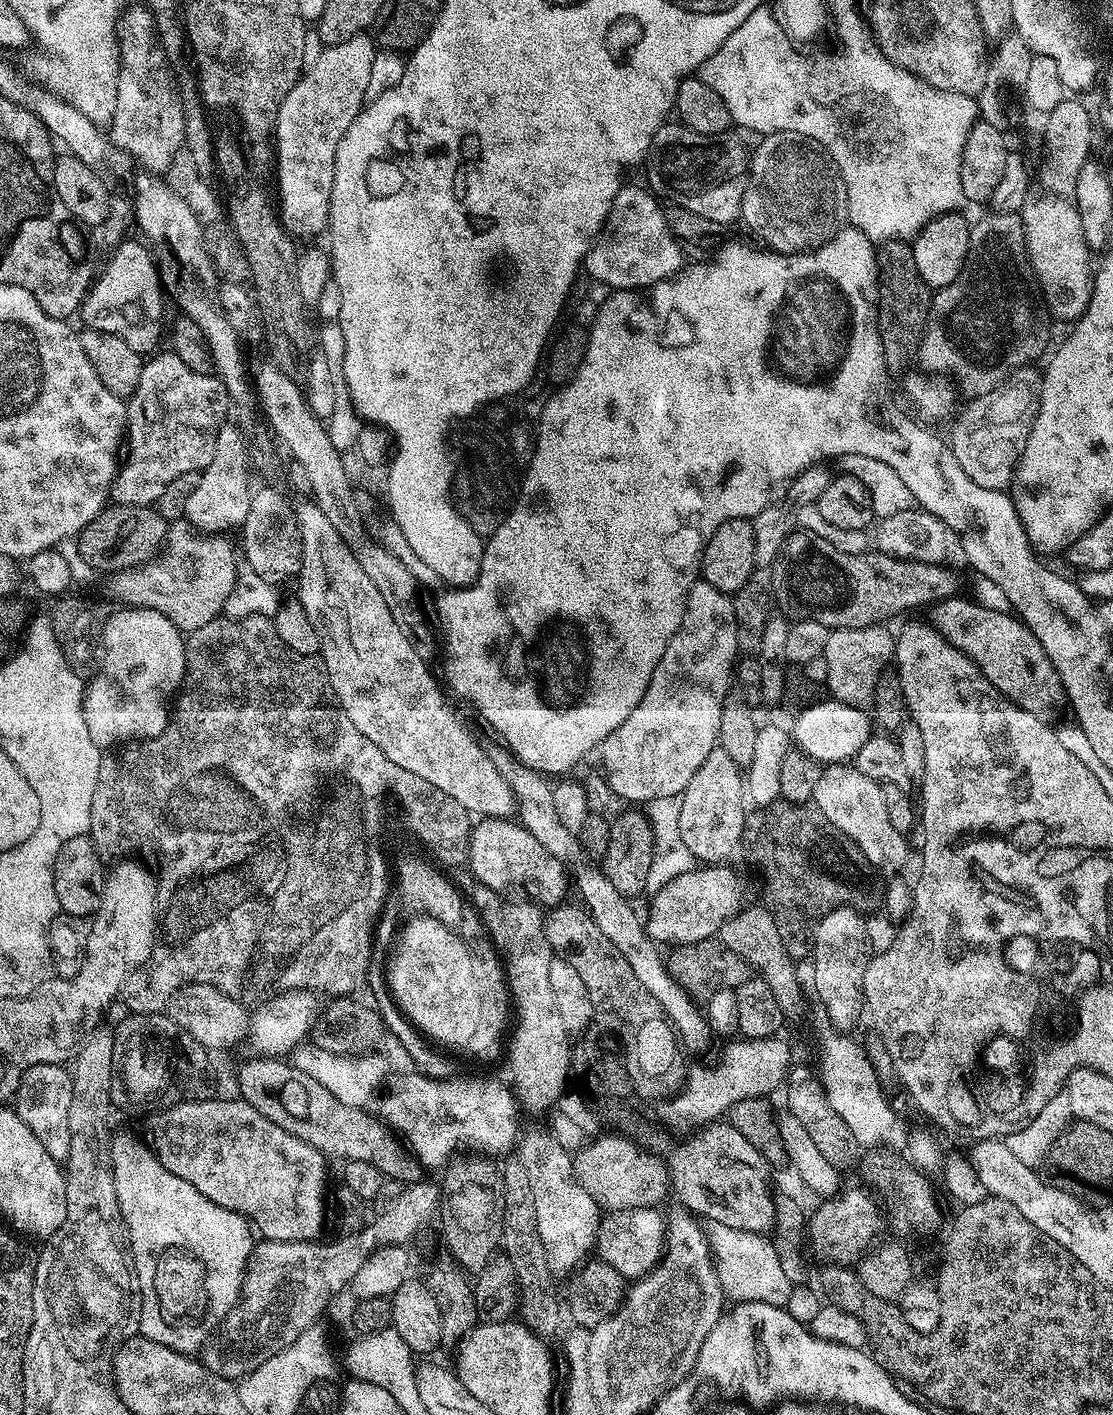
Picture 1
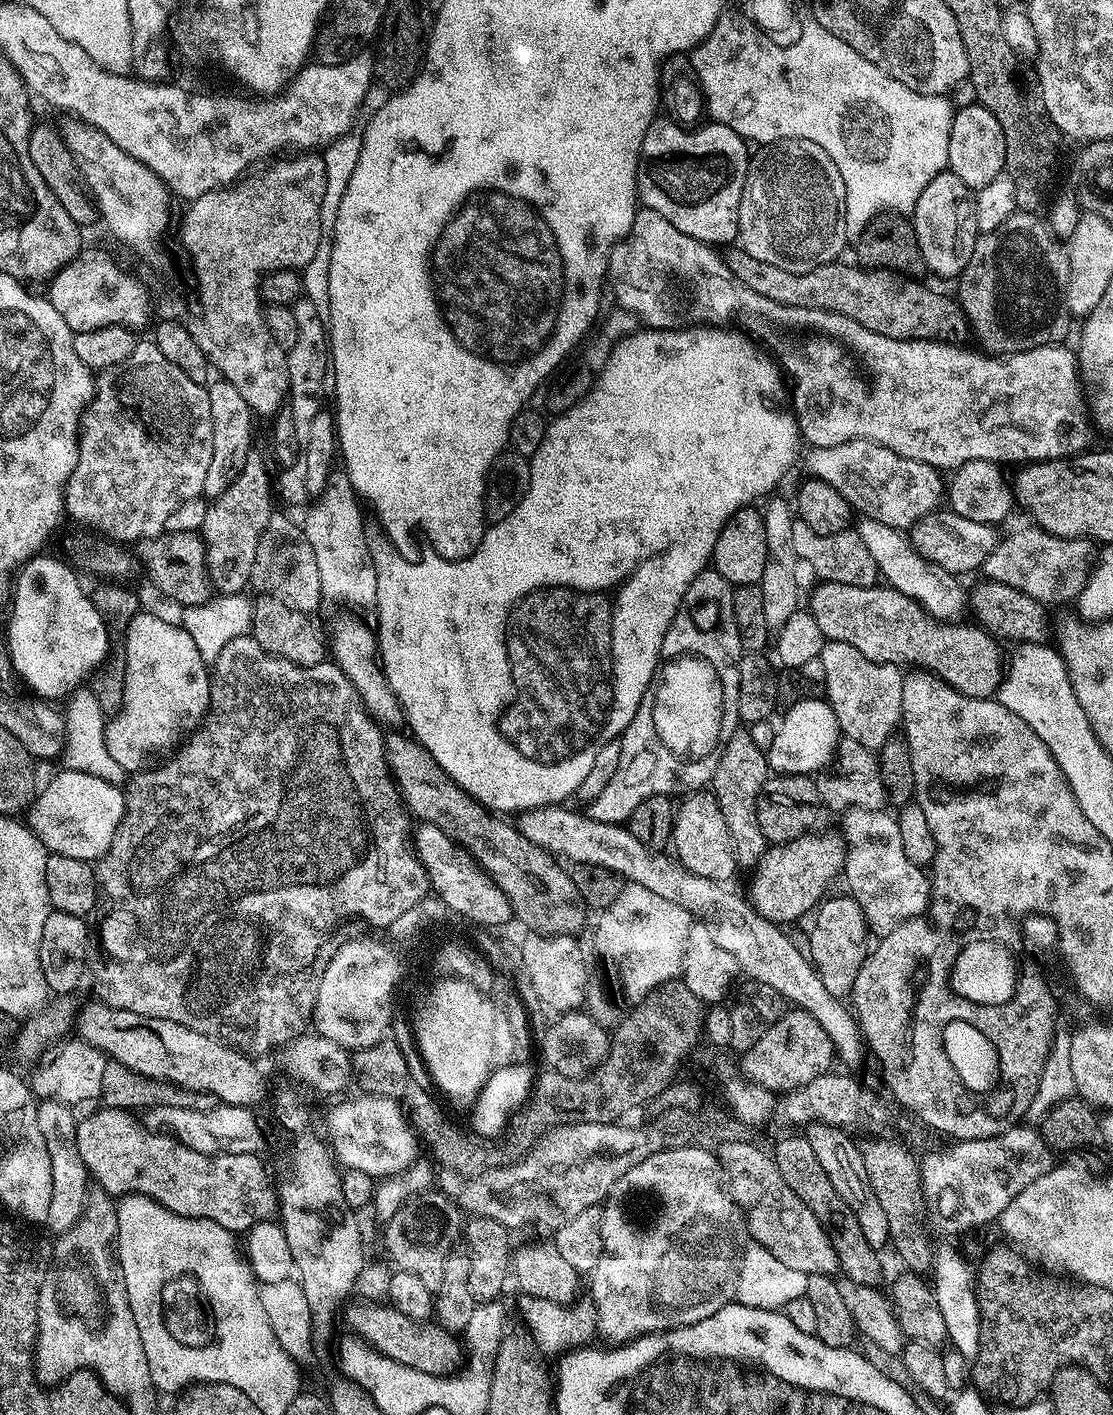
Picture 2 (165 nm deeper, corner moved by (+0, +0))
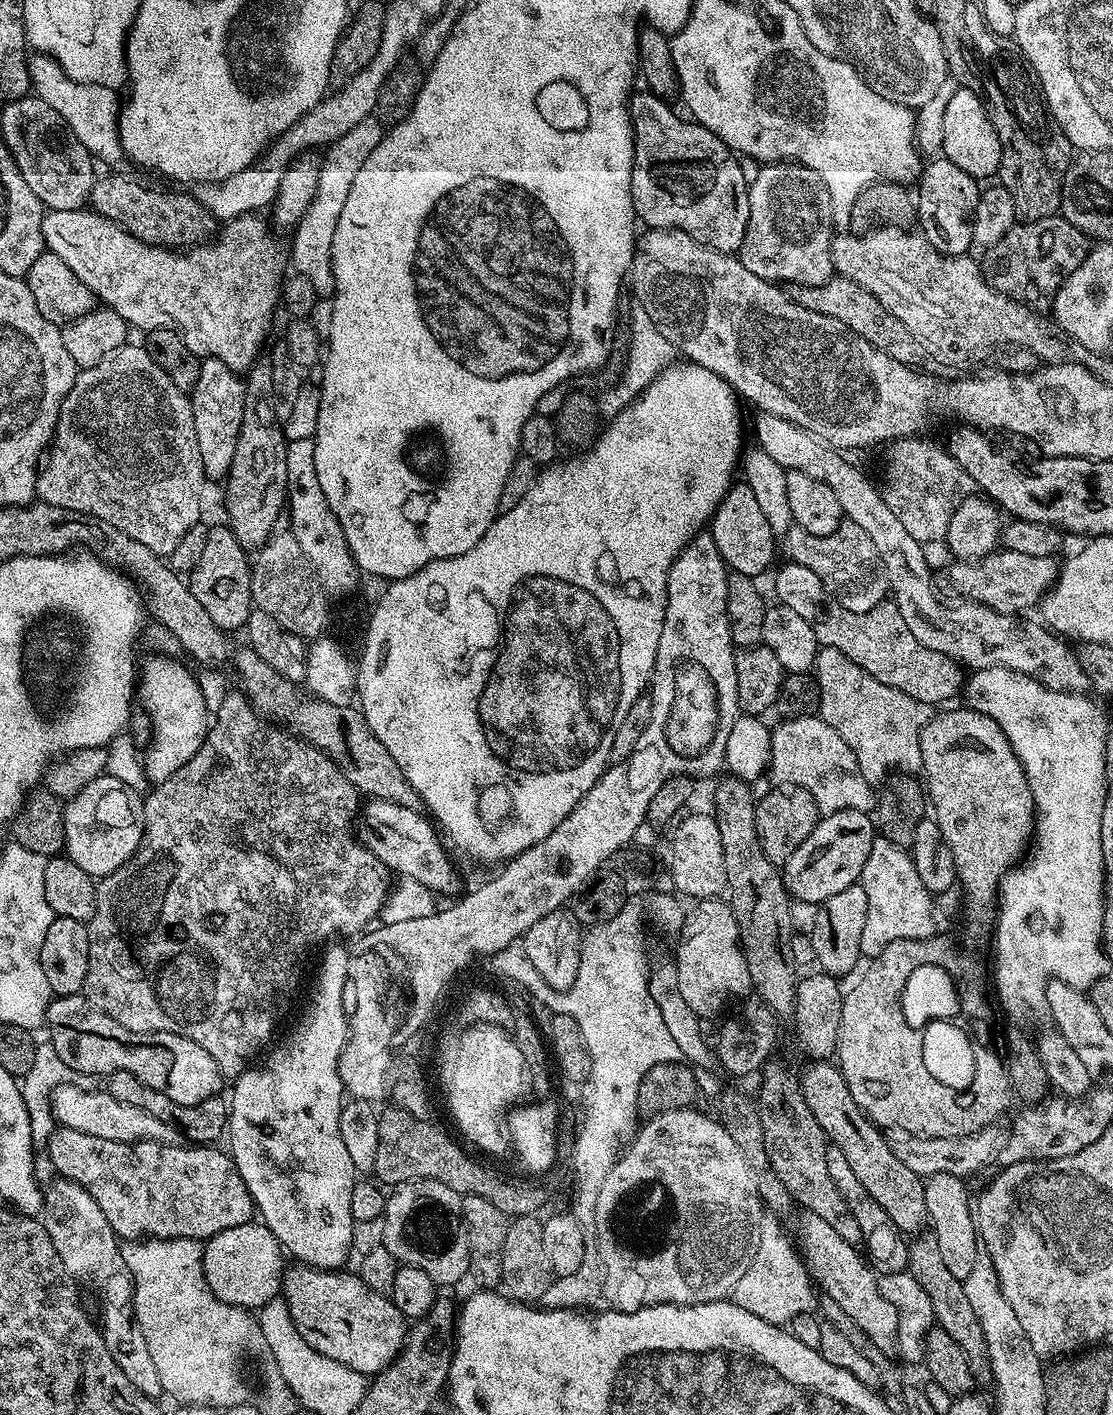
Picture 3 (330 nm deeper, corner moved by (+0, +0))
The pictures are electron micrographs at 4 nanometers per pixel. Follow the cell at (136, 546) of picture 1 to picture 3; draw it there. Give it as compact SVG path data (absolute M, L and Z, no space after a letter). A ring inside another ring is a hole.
M227 523L212 524L208 530L206 546L198 558L196 565L191 568L190 587L194 598L202 602L206 614L214 618L214 626L231 630L243 629L248 623L248 615L253 612L252 603L252 565L249 553L234 538Z

